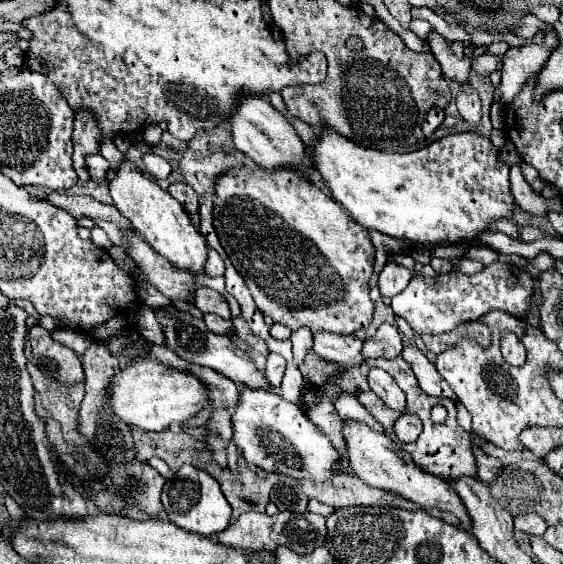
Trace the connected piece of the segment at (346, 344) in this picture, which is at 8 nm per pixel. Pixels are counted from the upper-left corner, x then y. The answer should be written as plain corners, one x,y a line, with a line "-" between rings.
317,332
313,334
313,352
317,352
323,360
359,366
363,340
355,334
335,334
335,332

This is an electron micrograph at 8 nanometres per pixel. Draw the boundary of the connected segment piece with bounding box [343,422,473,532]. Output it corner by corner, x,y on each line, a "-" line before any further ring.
347,422
343,428
343,434
347,436
347,448
349,448
349,460
353,472
367,482
373,488
381,488
387,492
393,492
421,508
439,508
439,510
449,510
459,518
459,528
465,532
471,532
471,516
467,514
467,508
463,506
461,498
445,484
443,478
437,478
433,474
423,472
417,468
407,452
403,452
395,442
391,442
385,434
379,434
371,430
363,422

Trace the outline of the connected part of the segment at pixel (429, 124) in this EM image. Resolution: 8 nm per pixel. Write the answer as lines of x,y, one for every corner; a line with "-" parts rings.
431,108
431,112
427,112
425,122
423,122
423,134
429,138
441,126
443,118
445,118
445,114
441,108

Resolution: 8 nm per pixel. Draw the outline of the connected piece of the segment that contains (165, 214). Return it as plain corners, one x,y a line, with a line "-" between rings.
121,162
115,180
111,180
109,184
109,190
117,210
131,222
131,228
139,232
157,254
169,260
173,268
185,270
191,276
205,274
205,262
209,250
207,240
193,226
183,206
169,196
169,192
161,190
151,178
141,174
131,162

